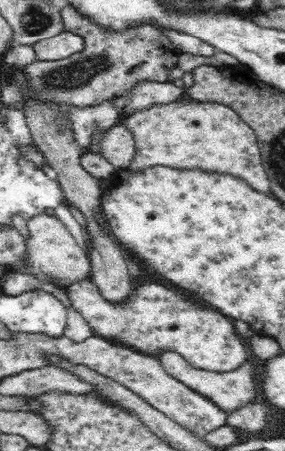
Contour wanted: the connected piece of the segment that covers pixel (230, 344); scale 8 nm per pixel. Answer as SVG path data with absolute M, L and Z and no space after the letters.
M81 280L66 287L72 306L94 329L95 334L106 339L119 338L124 345L130 345L144 354L157 355L163 348L181 354L195 369L231 373L241 369L249 361L249 349L234 332L233 321L205 309L202 304L173 293L155 282L133 286L133 294L125 307L112 307L98 296L93 282Z

